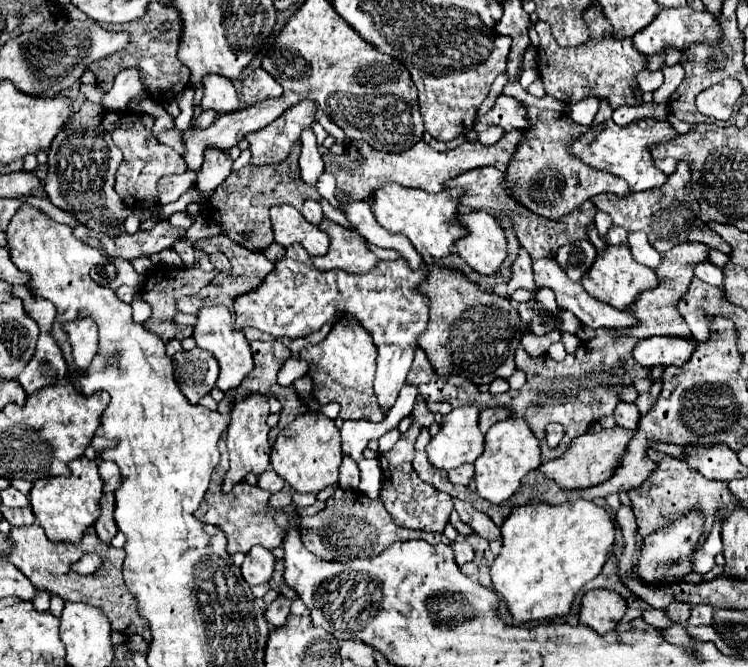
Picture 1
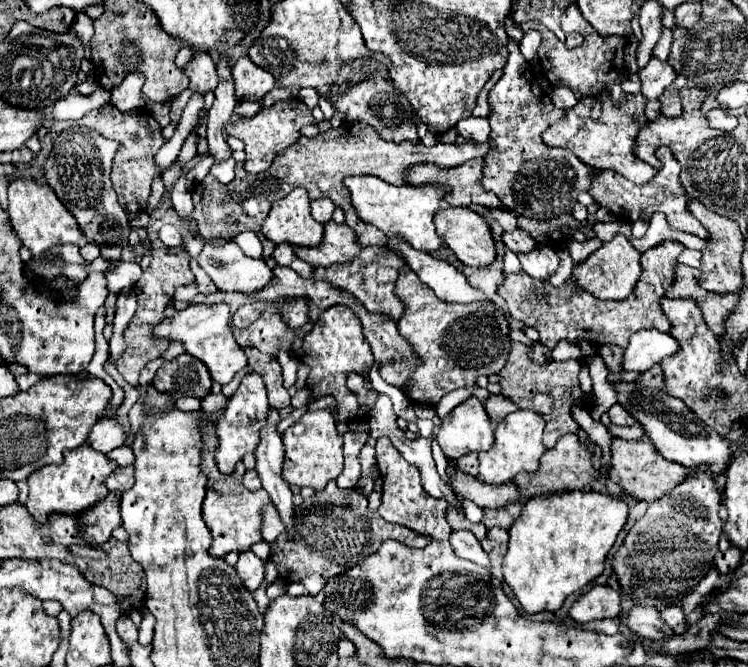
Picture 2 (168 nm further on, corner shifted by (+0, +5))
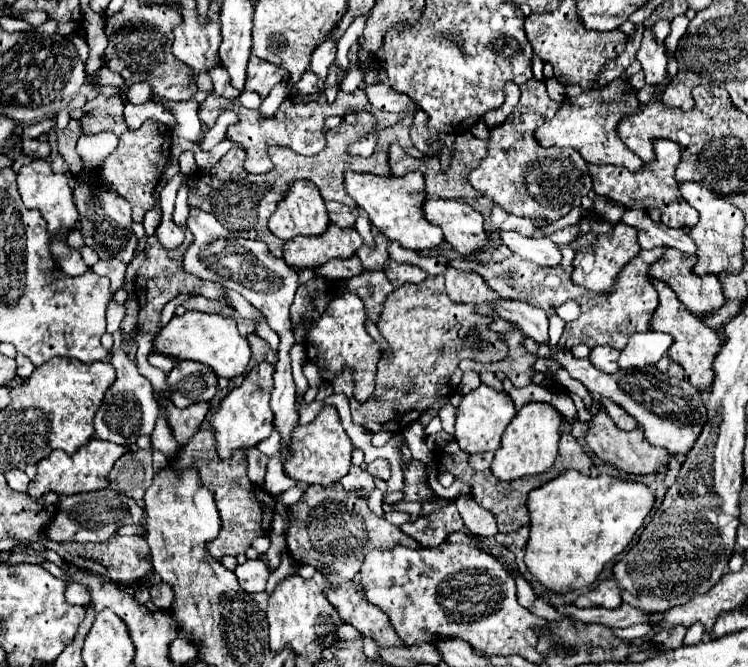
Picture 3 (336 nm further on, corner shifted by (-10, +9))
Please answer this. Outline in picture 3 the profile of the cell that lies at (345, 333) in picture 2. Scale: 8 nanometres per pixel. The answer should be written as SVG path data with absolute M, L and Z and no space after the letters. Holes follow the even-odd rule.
M345 292L327 304L323 316L319 316L319 320L313 324L305 340L307 358L309 362L319 366L325 380L327 378L331 380L333 376L341 374L343 366L351 366L355 370L355 392L353 394L359 402L365 402L373 394L377 362L381 358L381 348L367 334L365 320L367 320L367 314L365 314L365 306L361 298L353 292Z

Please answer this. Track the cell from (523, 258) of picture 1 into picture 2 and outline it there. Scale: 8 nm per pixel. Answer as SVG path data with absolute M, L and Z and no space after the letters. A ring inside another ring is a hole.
M519 228L511 234L503 234L503 242L511 252L529 252L533 248L533 238L527 232L521 232Z

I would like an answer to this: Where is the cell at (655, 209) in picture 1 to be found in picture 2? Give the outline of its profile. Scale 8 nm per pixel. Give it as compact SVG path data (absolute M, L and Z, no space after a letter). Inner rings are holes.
M659 148L657 150L657 158L661 158L663 162L663 168L655 174L655 178L651 178L647 184L629 184L629 180L625 180L621 174L613 172L613 170L599 170L597 172L597 178L593 180L591 184L591 190L589 194L595 198L595 202L607 210L611 210L615 214L615 218L619 220L627 220L627 222L635 222L639 218L639 212L641 212L641 218L645 222L649 222L649 218L655 214L655 212L663 212L667 216L667 224L675 230L683 230L683 232L689 232L689 234L695 234L699 238L705 238L709 240L709 232L703 228L703 224L691 214L689 210L689 198L687 198L687 192L685 188L681 186L679 182L679 172L681 172L681 164L677 164L675 156L669 152L669 148Z

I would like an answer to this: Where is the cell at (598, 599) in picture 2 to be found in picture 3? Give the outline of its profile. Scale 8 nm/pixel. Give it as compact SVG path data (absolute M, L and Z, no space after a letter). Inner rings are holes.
M603 580L599 582L593 590L589 590L587 594L581 594L575 604L579 608L591 608L591 606L603 606L603 608L617 608L621 606L621 592L617 588L617 582L611 580Z

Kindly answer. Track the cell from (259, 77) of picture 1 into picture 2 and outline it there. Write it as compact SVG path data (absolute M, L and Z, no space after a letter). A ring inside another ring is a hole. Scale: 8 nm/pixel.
M249 56L239 58L237 64L233 66L233 72L235 72L235 96L237 96L237 100L257 102L267 92L271 92L275 86L273 76L267 70L253 64Z

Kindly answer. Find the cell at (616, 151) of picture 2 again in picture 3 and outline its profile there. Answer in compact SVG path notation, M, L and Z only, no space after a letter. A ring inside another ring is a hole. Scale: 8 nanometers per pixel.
M615 78L605 88L591 88L575 98L565 98L559 104L557 114L543 126L539 126L533 136L541 146L575 148L585 162L625 166L631 168L631 172L639 172L639 168L643 168L643 162L631 150L627 150L627 146L617 136L619 118L629 116L631 112L635 112L635 108L639 108L635 88L621 78Z

